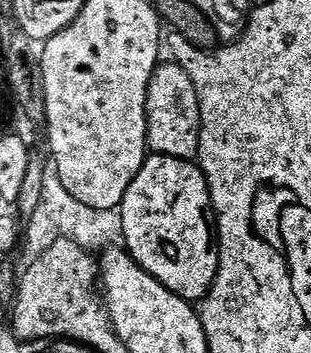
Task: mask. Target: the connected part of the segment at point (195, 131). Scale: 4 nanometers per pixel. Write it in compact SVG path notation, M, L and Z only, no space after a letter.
M176 63L158 64L147 91L147 145L154 154L162 157L174 157L180 161L188 161L197 157L197 148L201 145L201 100L197 94L191 75L182 65Z

